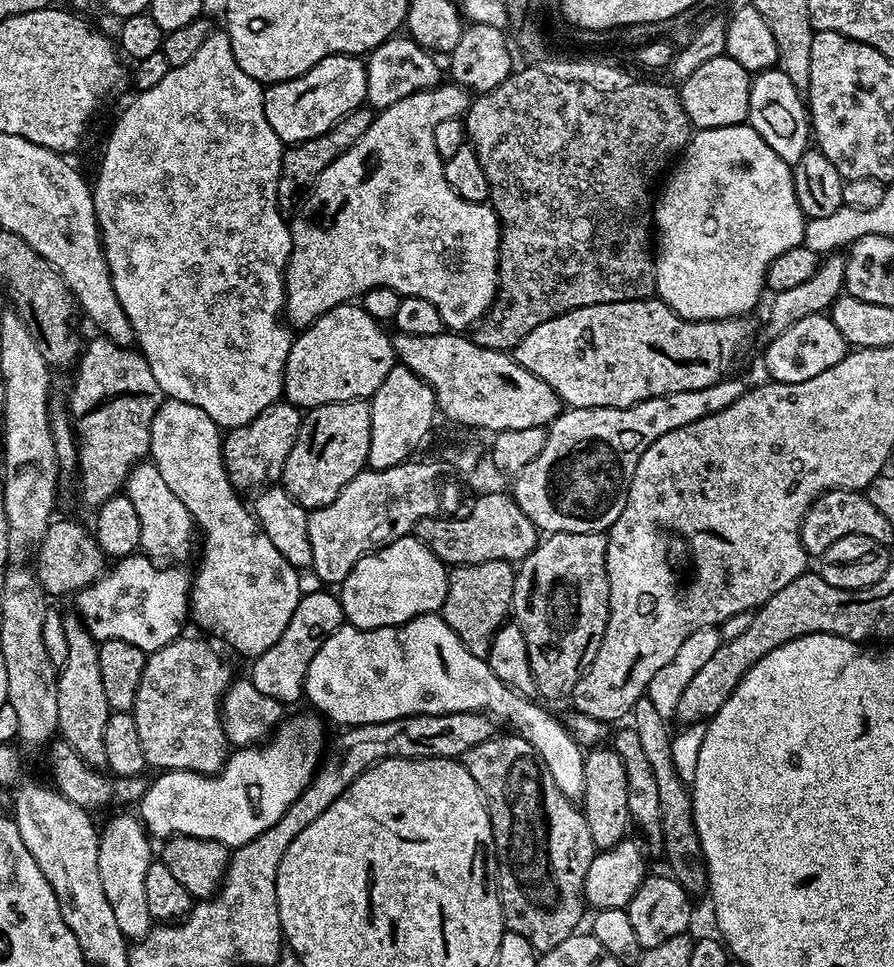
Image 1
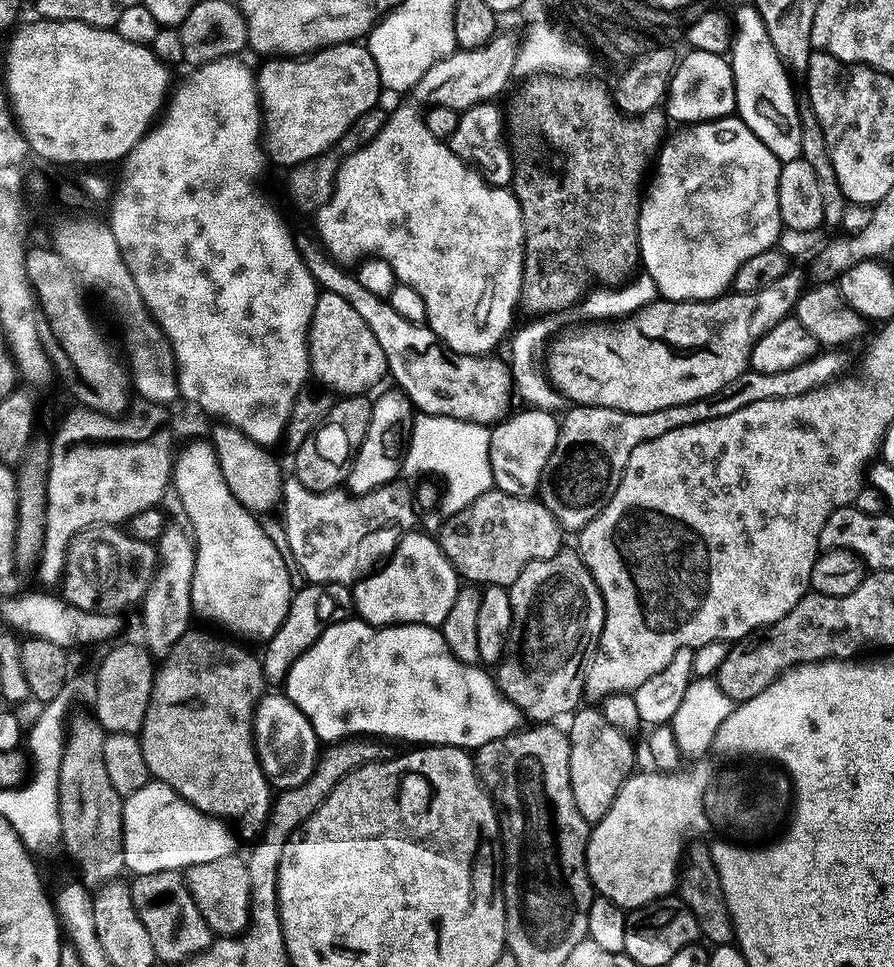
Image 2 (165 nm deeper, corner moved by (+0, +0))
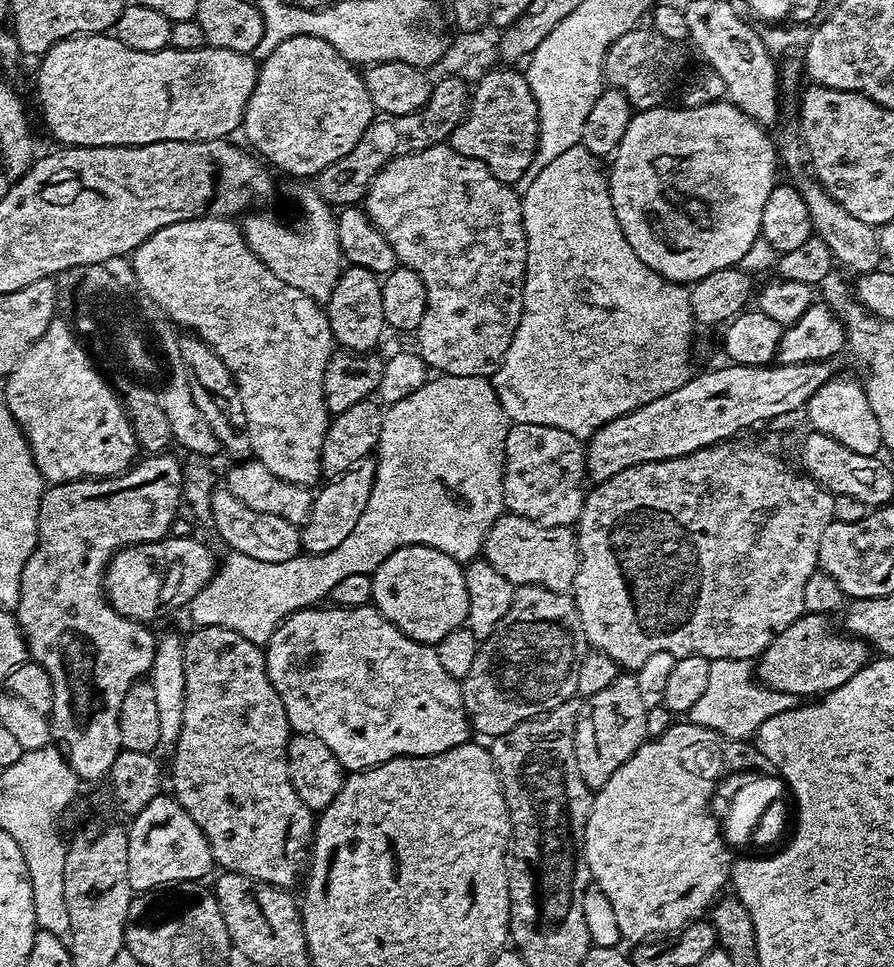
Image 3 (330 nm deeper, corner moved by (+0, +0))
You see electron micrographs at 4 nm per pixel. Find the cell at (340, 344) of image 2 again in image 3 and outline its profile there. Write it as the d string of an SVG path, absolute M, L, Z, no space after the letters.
M348 266L341 271L340 281L334 286L326 305L328 325L332 331L333 341L341 349L350 352L368 354L386 332L384 315L382 314L381 277L370 270Z

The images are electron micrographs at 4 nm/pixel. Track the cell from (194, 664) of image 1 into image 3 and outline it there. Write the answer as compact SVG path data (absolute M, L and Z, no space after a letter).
M218 626L209 628L196 628L184 640L184 665L186 666L186 698L182 710L182 728L176 739L175 748L171 749L172 756L172 789L171 795L194 818L194 822L202 830L202 834L208 839L208 845L212 851L213 861L225 872L237 872L264 886L275 886L280 890L291 889L291 884L296 879L301 879L306 865L310 860L310 845L314 831L314 814L298 798L294 786L290 782L288 773L288 741L290 739L290 725L288 715L282 706L282 698L278 690L268 677L268 662L266 652L261 645L242 638L234 630L226 630Z

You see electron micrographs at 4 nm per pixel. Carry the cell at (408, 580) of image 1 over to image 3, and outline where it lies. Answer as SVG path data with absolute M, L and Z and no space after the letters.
M411 544L405 548L394 550L382 566L372 573L372 604L376 611L383 614L395 628L402 630L412 640L420 644L435 646L450 630L465 627L468 618L468 595L466 594L466 578L461 561L450 558L430 546Z

